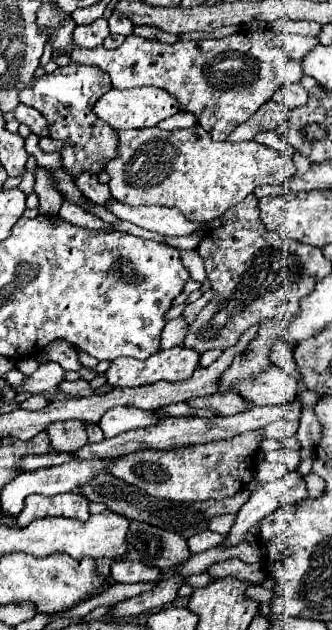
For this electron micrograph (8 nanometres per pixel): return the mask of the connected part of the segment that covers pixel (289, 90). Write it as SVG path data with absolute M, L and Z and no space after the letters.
M286 84L280 86L280 90L274 92L272 96L276 102L284 102L288 108L296 108L296 106L304 106L304 102L308 102L308 94L300 84Z

